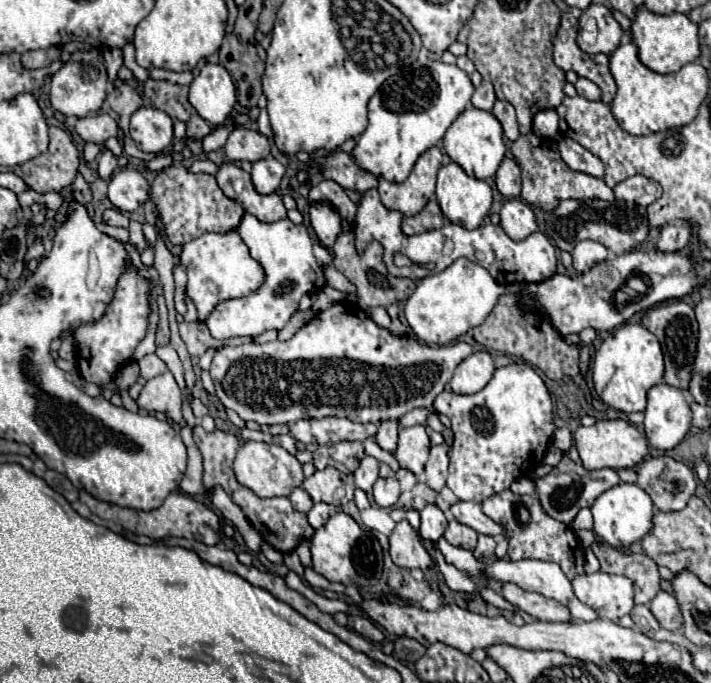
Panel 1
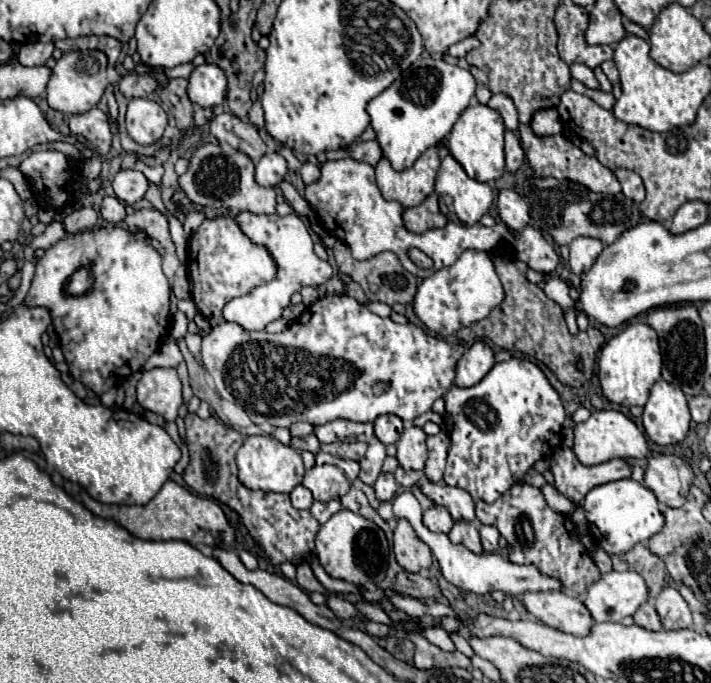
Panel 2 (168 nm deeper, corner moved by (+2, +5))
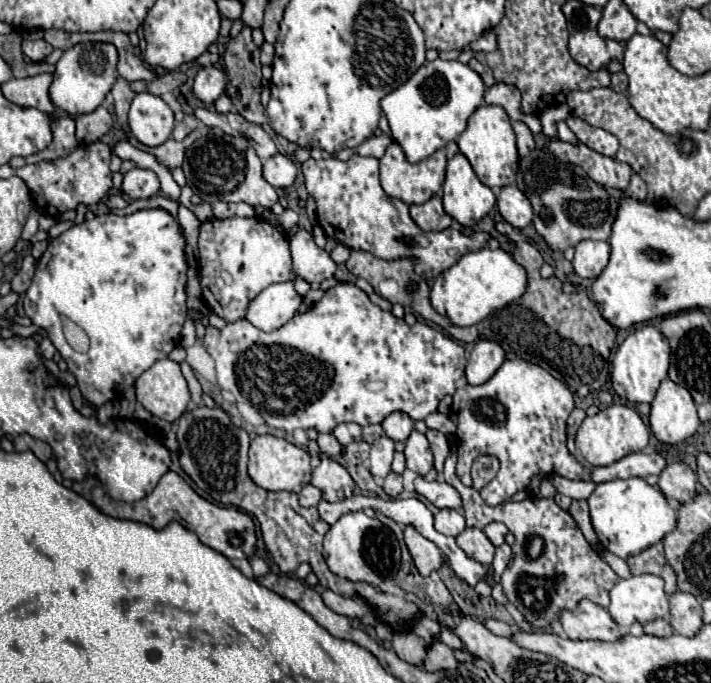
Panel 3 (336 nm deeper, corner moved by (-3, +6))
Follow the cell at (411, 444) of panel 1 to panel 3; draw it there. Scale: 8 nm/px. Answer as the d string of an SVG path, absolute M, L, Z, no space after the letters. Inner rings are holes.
M416 429L406 439L406 467L418 475L426 475L432 469L432 451L428 445L428 439L424 433L418 433Z

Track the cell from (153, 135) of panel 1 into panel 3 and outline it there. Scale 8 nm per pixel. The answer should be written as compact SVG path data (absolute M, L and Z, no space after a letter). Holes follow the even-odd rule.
M138 93L132 99L128 123L132 135L140 143L148 147L158 147L172 133L174 113L160 97L152 93Z

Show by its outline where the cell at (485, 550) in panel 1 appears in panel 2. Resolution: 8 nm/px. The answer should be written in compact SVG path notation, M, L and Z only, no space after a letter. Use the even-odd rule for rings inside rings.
M479 526L479 534L481 534L481 544L485 552L495 552L499 546L499 530L495 526Z

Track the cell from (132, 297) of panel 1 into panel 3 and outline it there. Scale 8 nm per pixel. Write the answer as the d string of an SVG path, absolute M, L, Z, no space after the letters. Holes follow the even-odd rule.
M144 209L132 215L106 213L90 221L72 225L68 231L48 243L48 249L36 263L30 289L24 295L24 311L34 325L48 331L50 341L60 351L68 369L74 373L78 387L92 405L120 399L124 391L158 359L166 359L178 345L186 321L186 259L184 237L176 219L164 209ZM62 319L82 327L90 337L88 353L76 353L62 331Z

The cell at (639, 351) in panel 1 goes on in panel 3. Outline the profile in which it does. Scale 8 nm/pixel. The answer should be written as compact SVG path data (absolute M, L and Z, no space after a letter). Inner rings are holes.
M644 325L632 331L612 355L612 387L614 391L630 403L652 403L658 385L668 376L670 349L664 335L654 325Z

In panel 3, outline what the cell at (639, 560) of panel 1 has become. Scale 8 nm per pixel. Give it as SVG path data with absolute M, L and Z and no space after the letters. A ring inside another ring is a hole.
M662 543L650 545L650 547L644 549L642 553L628 557L626 563L628 563L632 575L640 575L640 573L658 575L658 577L662 577L662 579L666 581L664 591L666 591L668 595L672 595L672 593L676 591L676 573L672 571L672 567L668 565L668 561L666 561L666 557L664 557Z

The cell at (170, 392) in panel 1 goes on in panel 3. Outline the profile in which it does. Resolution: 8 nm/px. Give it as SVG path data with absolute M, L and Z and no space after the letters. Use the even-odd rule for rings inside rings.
M172 359L156 361L136 379L136 399L152 415L172 423L188 409L190 393L180 365Z

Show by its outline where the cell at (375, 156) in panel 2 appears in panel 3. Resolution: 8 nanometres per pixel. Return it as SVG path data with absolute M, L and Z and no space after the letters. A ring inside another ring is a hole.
M388 135L370 137L370 139L366 139L362 145L356 147L356 153L358 153L358 155L364 155L364 157L376 157L376 159L380 159L390 143L392 143L392 139L390 139Z

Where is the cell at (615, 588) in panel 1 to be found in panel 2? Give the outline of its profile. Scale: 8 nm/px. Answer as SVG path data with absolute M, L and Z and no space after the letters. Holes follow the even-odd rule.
M613 570L587 590L585 606L595 622L621 622L625 616L633 616L647 600L647 584L637 572Z

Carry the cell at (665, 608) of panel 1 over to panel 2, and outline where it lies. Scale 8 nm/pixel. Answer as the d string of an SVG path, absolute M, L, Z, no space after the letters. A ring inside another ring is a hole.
M663 588L661 594L655 598L655 608L659 612L661 624L665 630L681 630L689 628L693 624L691 610L683 596L677 592L677 588Z

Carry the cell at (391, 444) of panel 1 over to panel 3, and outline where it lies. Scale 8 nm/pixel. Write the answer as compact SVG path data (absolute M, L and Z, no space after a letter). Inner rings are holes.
M390 413L382 421L382 429L392 441L406 441L410 431L414 429L414 421L404 413Z

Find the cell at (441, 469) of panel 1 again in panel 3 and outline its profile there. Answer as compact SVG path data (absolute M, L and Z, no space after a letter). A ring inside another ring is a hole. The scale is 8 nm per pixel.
M432 429L426 431L426 437L428 437L430 449L432 449L432 453L434 453L434 469L438 471L438 479L442 479L444 459L446 459L446 455L450 453L448 441L446 441L446 437L444 437L440 431L432 431Z

